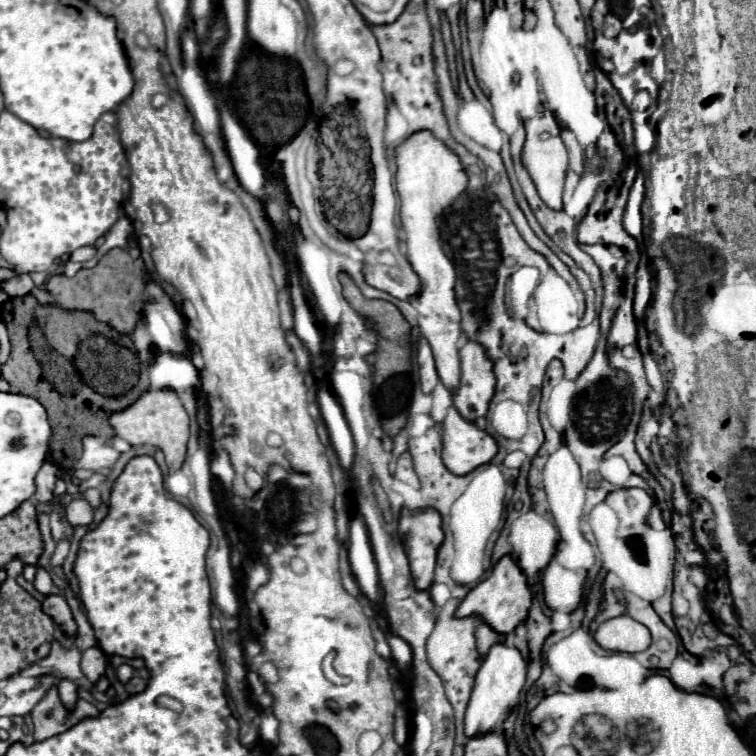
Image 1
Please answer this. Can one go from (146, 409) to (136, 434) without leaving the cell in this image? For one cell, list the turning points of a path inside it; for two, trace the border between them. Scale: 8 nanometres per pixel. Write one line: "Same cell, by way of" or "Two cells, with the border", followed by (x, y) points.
Same cell, by way of (138, 420)

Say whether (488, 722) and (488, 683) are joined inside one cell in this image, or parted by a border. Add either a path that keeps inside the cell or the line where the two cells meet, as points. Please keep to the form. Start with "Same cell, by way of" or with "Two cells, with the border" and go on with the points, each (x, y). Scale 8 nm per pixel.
Same cell, by way of (489, 702)

